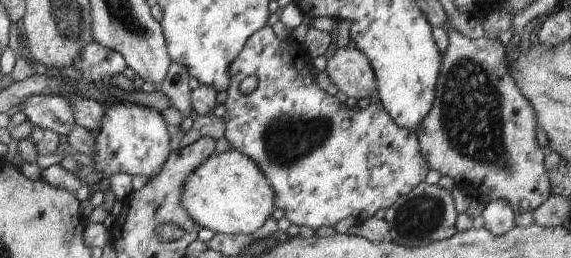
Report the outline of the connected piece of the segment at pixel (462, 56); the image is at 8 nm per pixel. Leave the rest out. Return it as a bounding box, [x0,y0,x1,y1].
[415,27,552,215]

